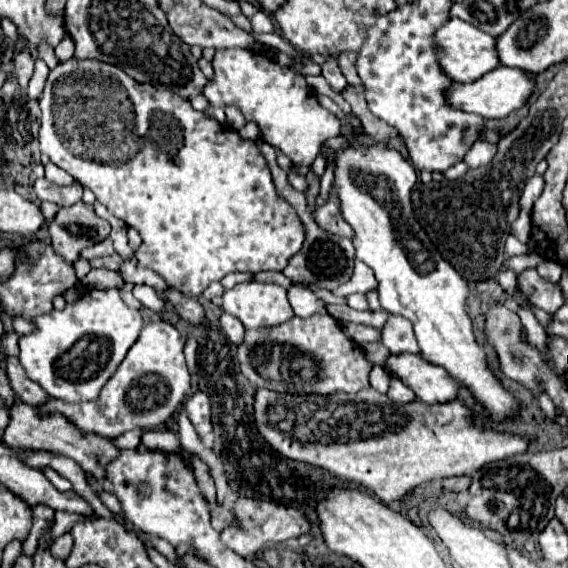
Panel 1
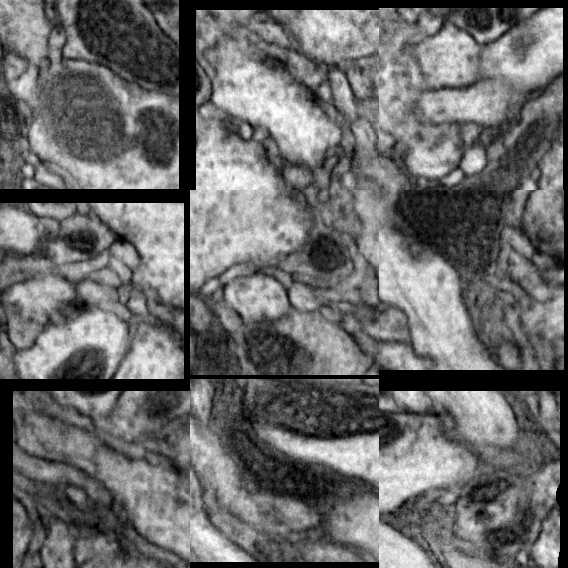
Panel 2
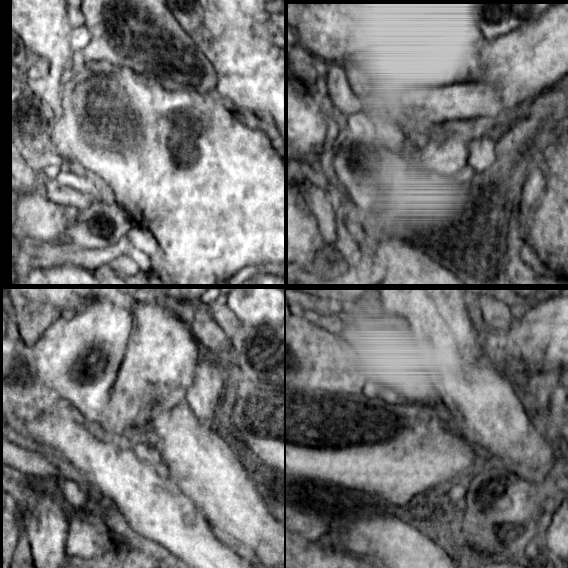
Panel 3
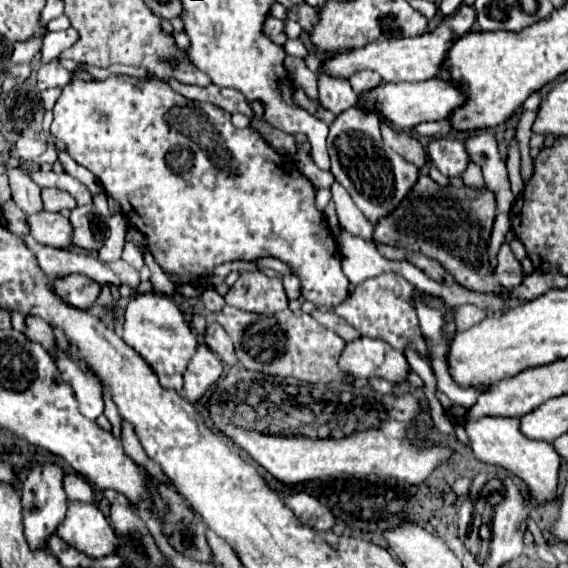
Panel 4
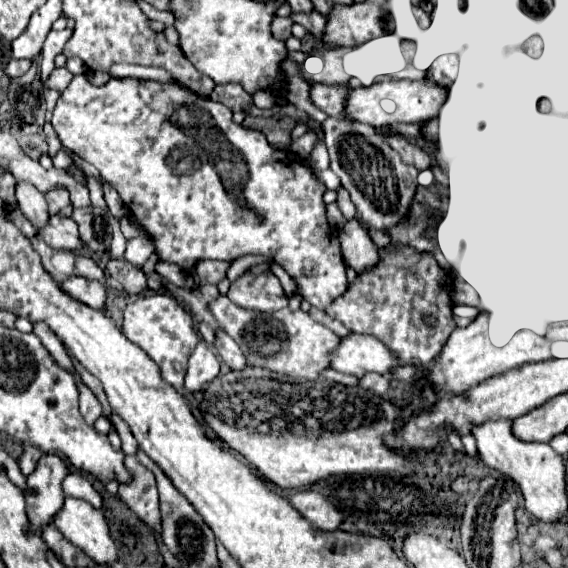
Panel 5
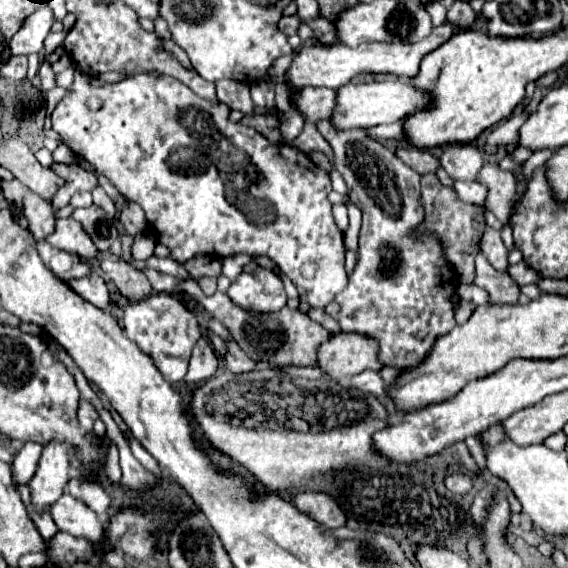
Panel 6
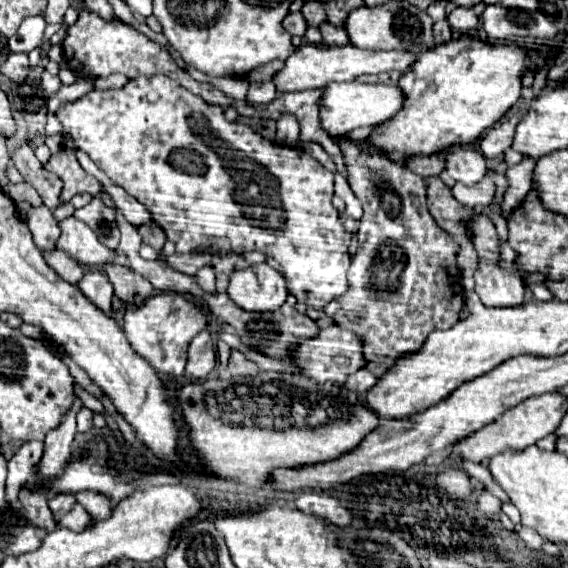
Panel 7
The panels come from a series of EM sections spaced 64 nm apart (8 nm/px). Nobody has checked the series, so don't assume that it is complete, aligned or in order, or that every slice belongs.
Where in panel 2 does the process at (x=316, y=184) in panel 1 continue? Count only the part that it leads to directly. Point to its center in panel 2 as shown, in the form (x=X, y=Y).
(x=319, y=174)

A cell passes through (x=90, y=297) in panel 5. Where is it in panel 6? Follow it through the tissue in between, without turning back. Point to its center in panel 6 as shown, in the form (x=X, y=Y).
(x=93, y=289)

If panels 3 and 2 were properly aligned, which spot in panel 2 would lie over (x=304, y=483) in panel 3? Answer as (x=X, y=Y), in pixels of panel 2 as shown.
(x=304, y=471)

